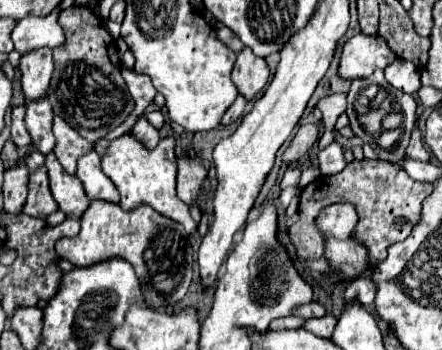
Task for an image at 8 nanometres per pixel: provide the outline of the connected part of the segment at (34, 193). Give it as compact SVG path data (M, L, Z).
M41 165L35 171L29 171L29 195L23 213L31 217L49 217L53 211L57 211L57 203L49 191L49 177L45 165Z

